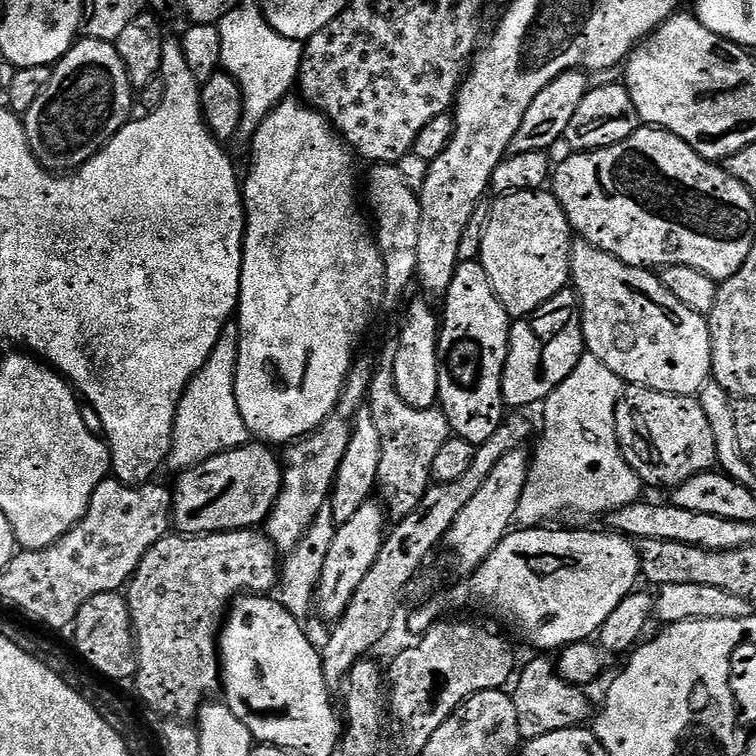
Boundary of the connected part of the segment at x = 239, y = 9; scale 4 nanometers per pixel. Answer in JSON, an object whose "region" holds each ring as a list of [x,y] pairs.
{"region":[[[233,5],[217,21],[222,38],[221,69],[238,83],[244,98],[243,116],[240,118],[239,133],[255,135],[257,129],[273,109],[283,103],[299,79],[304,44],[299,40],[286,38],[276,30],[255,5]]]}

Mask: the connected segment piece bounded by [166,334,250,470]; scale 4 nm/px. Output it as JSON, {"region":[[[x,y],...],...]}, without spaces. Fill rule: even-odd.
{"region":[[[221,335],[216,349],[189,381],[176,403],[170,443],[166,448],[166,464],[175,470],[193,468],[214,458],[219,452],[229,452],[232,448],[249,443],[250,437],[242,416],[238,414],[238,402],[234,394],[237,337],[228,335]]]}

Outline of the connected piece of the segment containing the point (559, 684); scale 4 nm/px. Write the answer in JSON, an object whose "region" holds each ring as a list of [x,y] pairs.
{"region":[[[532,660],[520,672],[520,681],[510,695],[517,712],[517,724],[525,741],[537,740],[551,732],[575,728],[585,723],[588,716],[588,700],[577,685],[561,679],[555,663],[548,660]]]}

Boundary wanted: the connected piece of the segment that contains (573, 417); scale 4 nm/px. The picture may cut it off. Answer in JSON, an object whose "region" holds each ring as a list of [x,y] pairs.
{"region":[[[586,354],[578,362],[578,366],[574,366],[574,372],[570,374],[562,386],[558,386],[558,390],[554,390],[548,396],[548,399],[543,401],[542,409],[544,408],[544,433],[540,436],[540,445],[536,448],[536,453],[533,451],[530,456],[528,466],[528,477],[524,483],[522,490],[522,498],[518,502],[518,510],[516,511],[515,523],[521,529],[529,529],[537,526],[547,525],[547,520],[556,520],[559,516],[564,516],[567,512],[577,512],[580,516],[601,516],[607,517],[609,513],[618,511],[619,508],[632,504],[641,499],[640,488],[642,489],[642,481],[634,474],[634,470],[622,458],[620,447],[616,442],[616,404],[619,402],[622,395],[622,382],[614,374],[612,370],[606,366],[602,366],[602,362],[598,362],[598,358],[594,358],[591,354]]]}

